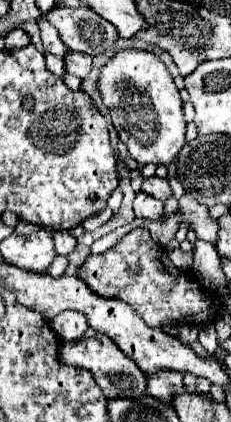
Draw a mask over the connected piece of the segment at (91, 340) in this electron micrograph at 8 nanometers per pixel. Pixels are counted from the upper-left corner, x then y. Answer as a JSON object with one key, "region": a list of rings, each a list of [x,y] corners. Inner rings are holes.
{"region":[[[88,328],[82,340],[62,342],[60,362],[70,364],[70,366],[78,366],[78,368],[88,368],[92,372],[96,384],[100,386],[100,390],[110,400],[112,398],[136,398],[146,392],[148,378],[144,376],[144,372],[140,372],[140,366],[130,356],[120,352],[120,348],[116,348],[116,344],[112,340],[108,340],[108,336],[96,332],[94,328]]]}

